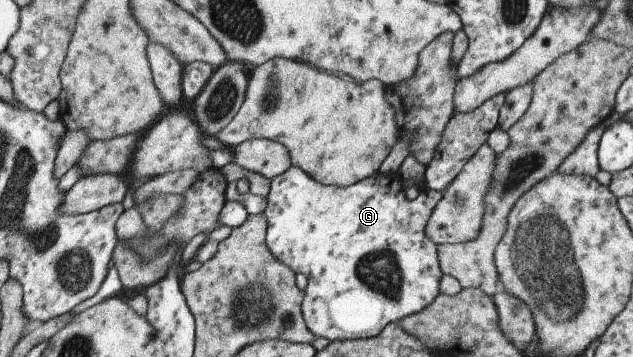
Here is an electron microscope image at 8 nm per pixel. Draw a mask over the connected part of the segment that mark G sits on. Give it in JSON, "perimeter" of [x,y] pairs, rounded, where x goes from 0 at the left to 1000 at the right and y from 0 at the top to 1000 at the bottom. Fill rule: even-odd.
{"perimeter":[[[460,462],[447,487],[428,501],[427,535],[420,549],[422,580],[415,588],[422,619],[420,686],[441,734],[455,745],[466,768],[485,773],[487,793],[480,807],[477,882],[485,919],[499,941],[518,947],[523,955],[551,950],[581,950],[596,941],[615,905],[627,905],[637,888],[665,874],[695,821],[698,765],[692,731],[692,689],[671,655],[671,630],[690,569],[697,560],[698,538],[668,524],[662,549],[645,557],[638,541],[640,515],[630,485],[592,485],[550,524],[531,524],[501,510],[476,471]]]}

